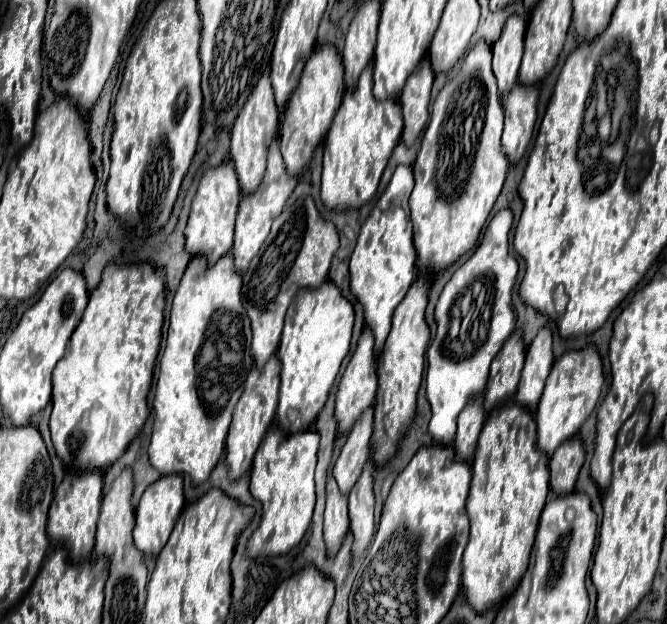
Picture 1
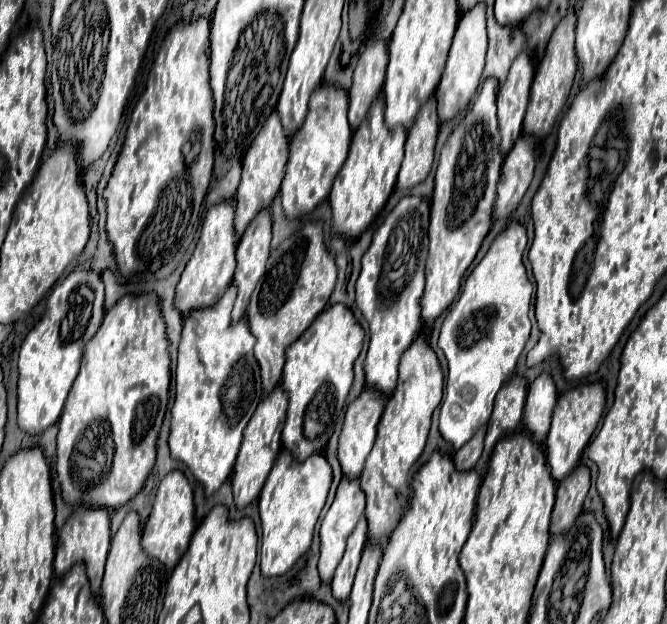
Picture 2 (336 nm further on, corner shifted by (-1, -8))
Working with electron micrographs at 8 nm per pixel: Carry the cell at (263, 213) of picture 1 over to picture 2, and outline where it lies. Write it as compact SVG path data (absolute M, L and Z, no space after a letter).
M269 210L259 212L259 216L249 224L237 246L237 270L235 270L235 286L239 288L235 308L233 308L233 324L237 324L249 306L251 292L255 290L259 278L265 272L265 264L269 258L271 244L271 214Z

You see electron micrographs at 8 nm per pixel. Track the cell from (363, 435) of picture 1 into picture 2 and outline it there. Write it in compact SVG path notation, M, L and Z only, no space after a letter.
M343 478L341 484L339 484L339 488L337 488L337 496L335 496L329 512L325 514L325 518L321 522L321 530L319 530L319 536L321 536L319 574L321 574L323 584L329 584L333 580L335 568L337 568L337 564L339 564L343 552L345 552L345 546L347 546L347 538L355 530L355 524L363 516L363 510L365 510L365 494L363 494L363 490L359 486L359 480L347 480L347 478Z

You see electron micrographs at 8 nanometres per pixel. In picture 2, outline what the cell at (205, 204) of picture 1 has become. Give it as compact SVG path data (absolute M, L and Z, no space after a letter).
M233 202L215 204L207 210L201 238L197 242L197 248L187 262L181 280L175 290L175 308L181 310L183 316L189 316L189 312L199 308L213 306L229 288L233 280L235 270L235 248L237 248L237 236L233 230L233 218L235 218L235 206Z

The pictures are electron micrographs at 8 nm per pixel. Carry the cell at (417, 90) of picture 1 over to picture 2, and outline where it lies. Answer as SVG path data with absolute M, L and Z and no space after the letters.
M431 96L427 104L419 110L419 116L409 130L407 146L405 146L405 160L399 170L397 178L397 190L407 190L423 182L431 168L435 158L435 142L439 134L439 120L437 120L437 100Z

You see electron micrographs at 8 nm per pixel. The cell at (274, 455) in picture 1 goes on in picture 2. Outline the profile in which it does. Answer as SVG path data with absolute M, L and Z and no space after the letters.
M281 450L271 474L259 496L259 514L263 528L261 544L261 574L283 576L311 546L317 518L325 506L331 484L331 466L325 456L313 454L305 462L293 460L287 450Z

